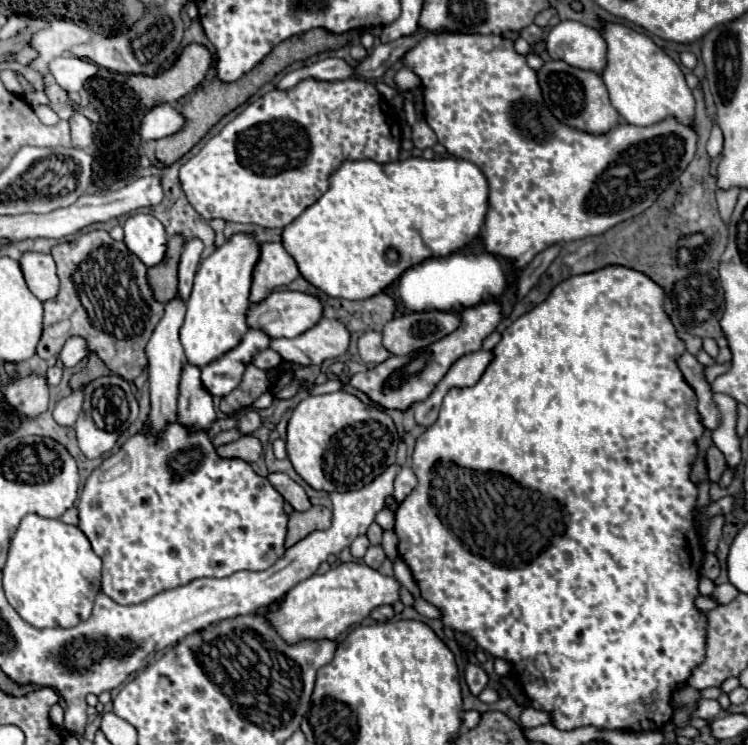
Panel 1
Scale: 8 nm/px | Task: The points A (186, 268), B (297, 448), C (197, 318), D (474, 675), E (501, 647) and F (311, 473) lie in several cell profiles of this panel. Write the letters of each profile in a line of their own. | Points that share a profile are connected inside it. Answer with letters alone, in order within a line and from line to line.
A
B F
C
D
E

